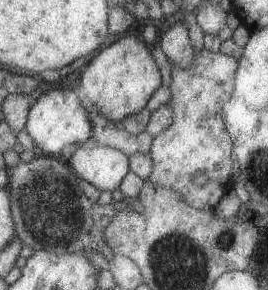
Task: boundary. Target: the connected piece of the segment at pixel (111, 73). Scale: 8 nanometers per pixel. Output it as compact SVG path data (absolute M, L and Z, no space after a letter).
M124 36L92 58L82 72L79 90L102 116L119 124L126 116L147 108L148 100L160 86L162 75L146 42L135 36Z

